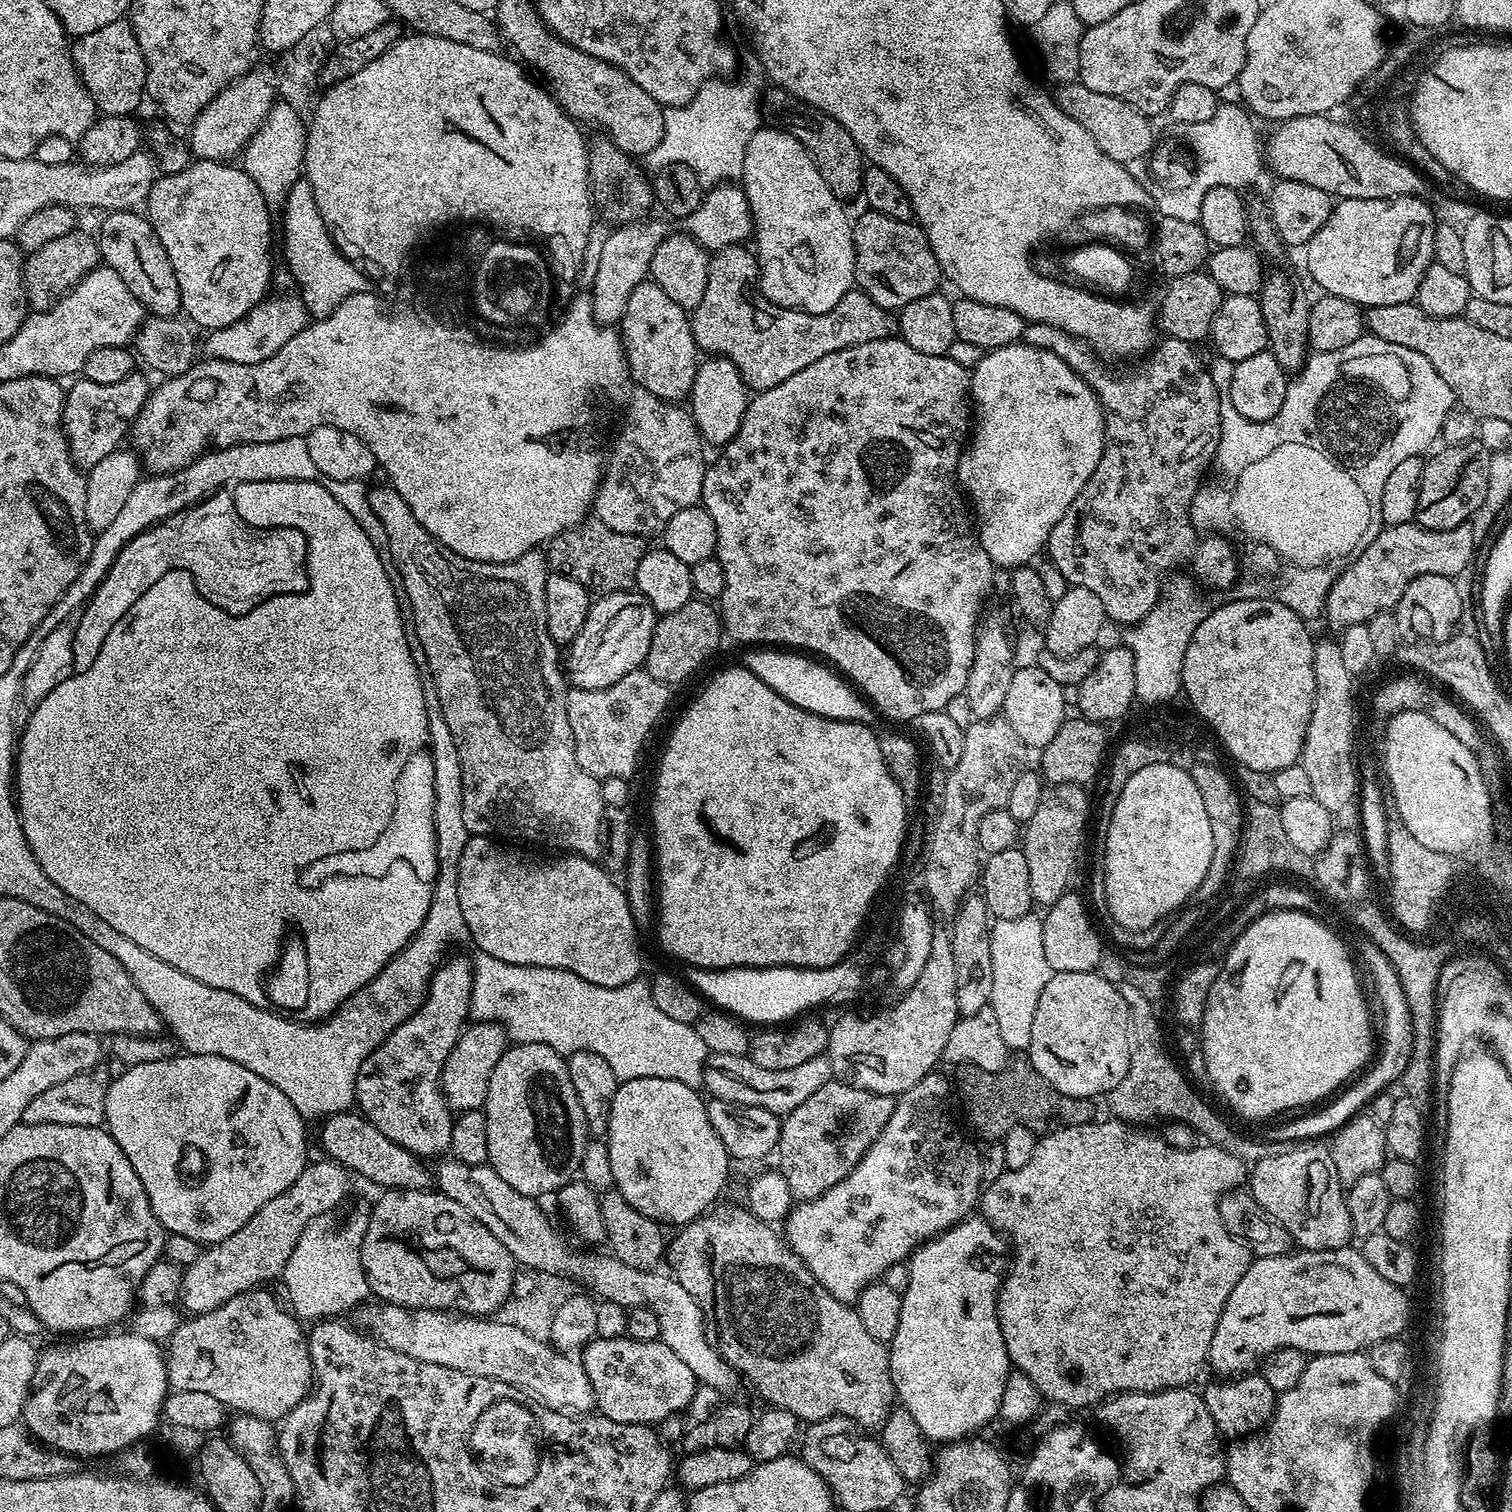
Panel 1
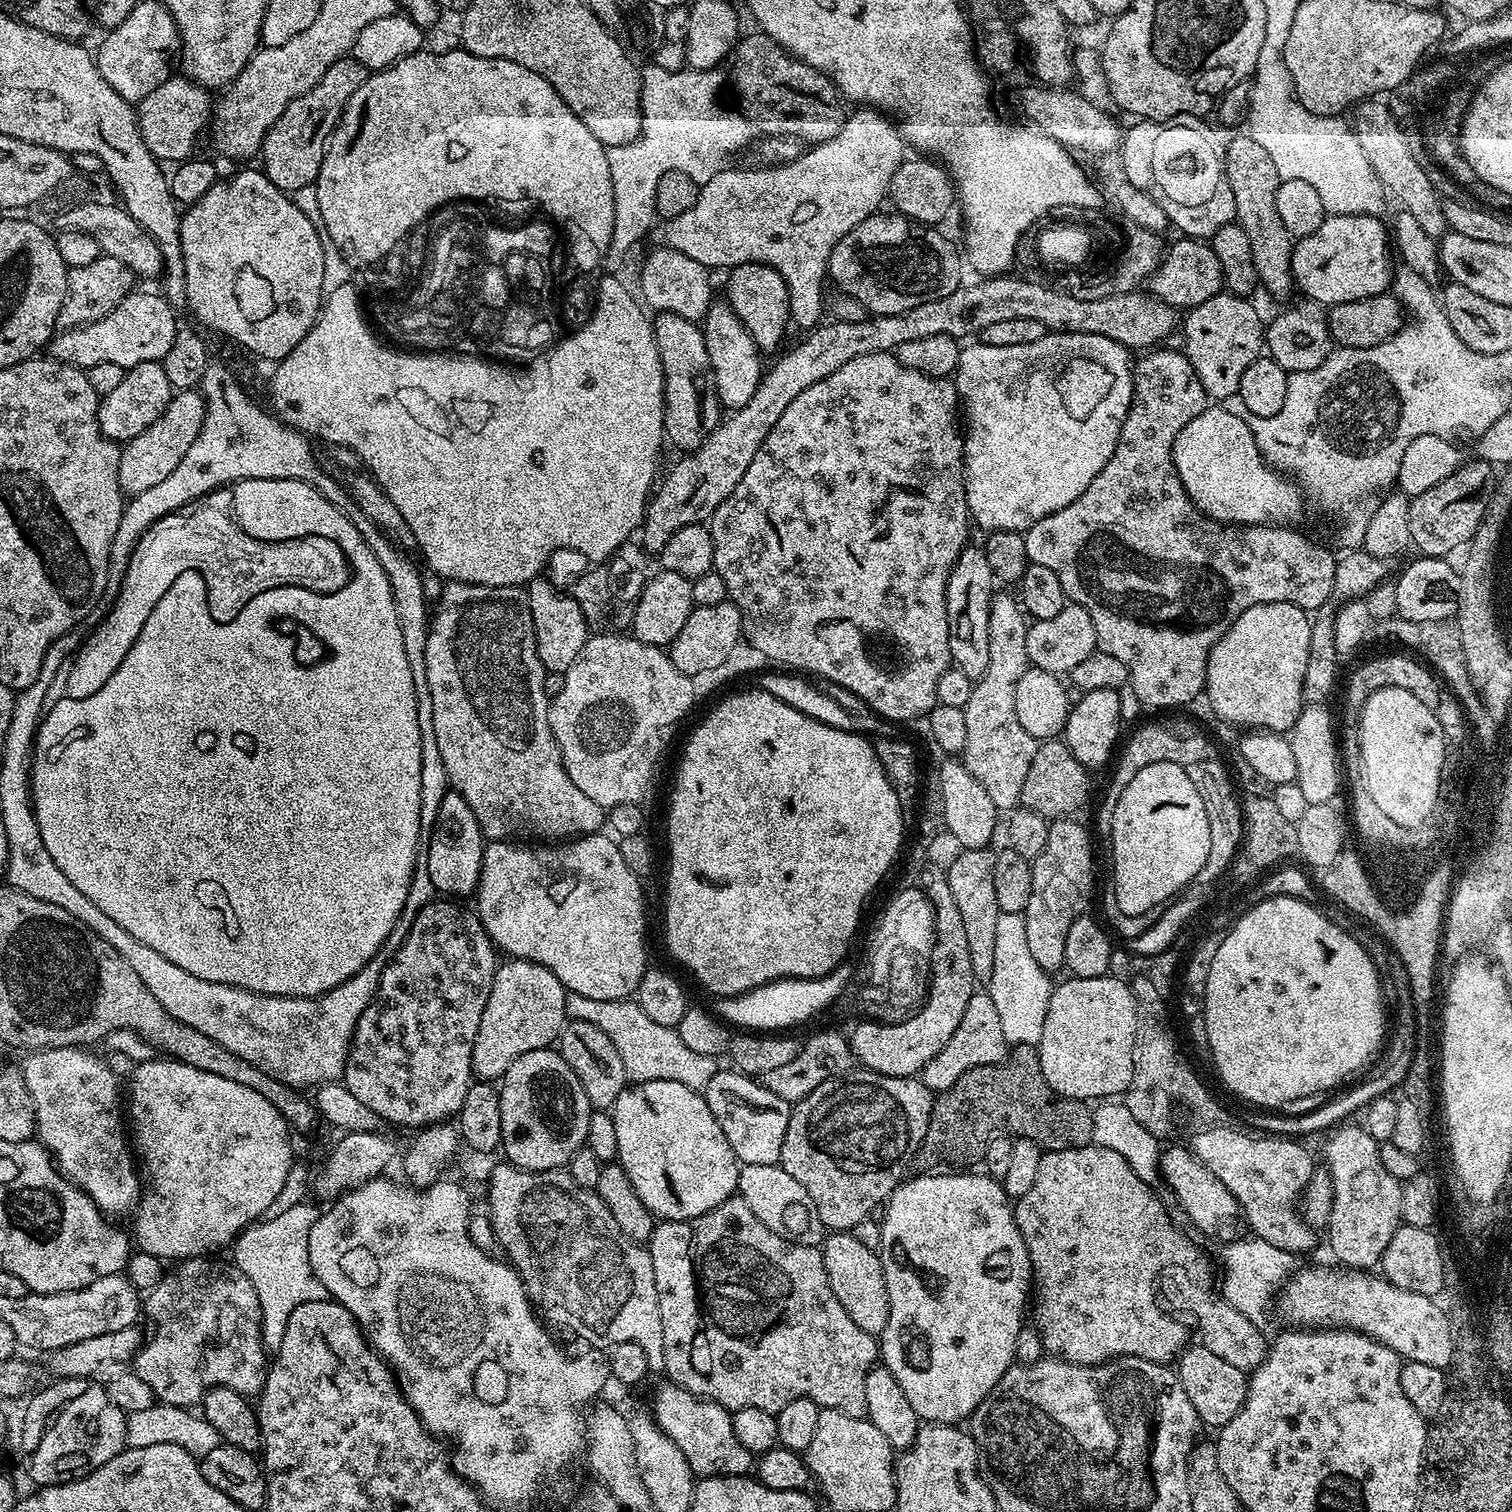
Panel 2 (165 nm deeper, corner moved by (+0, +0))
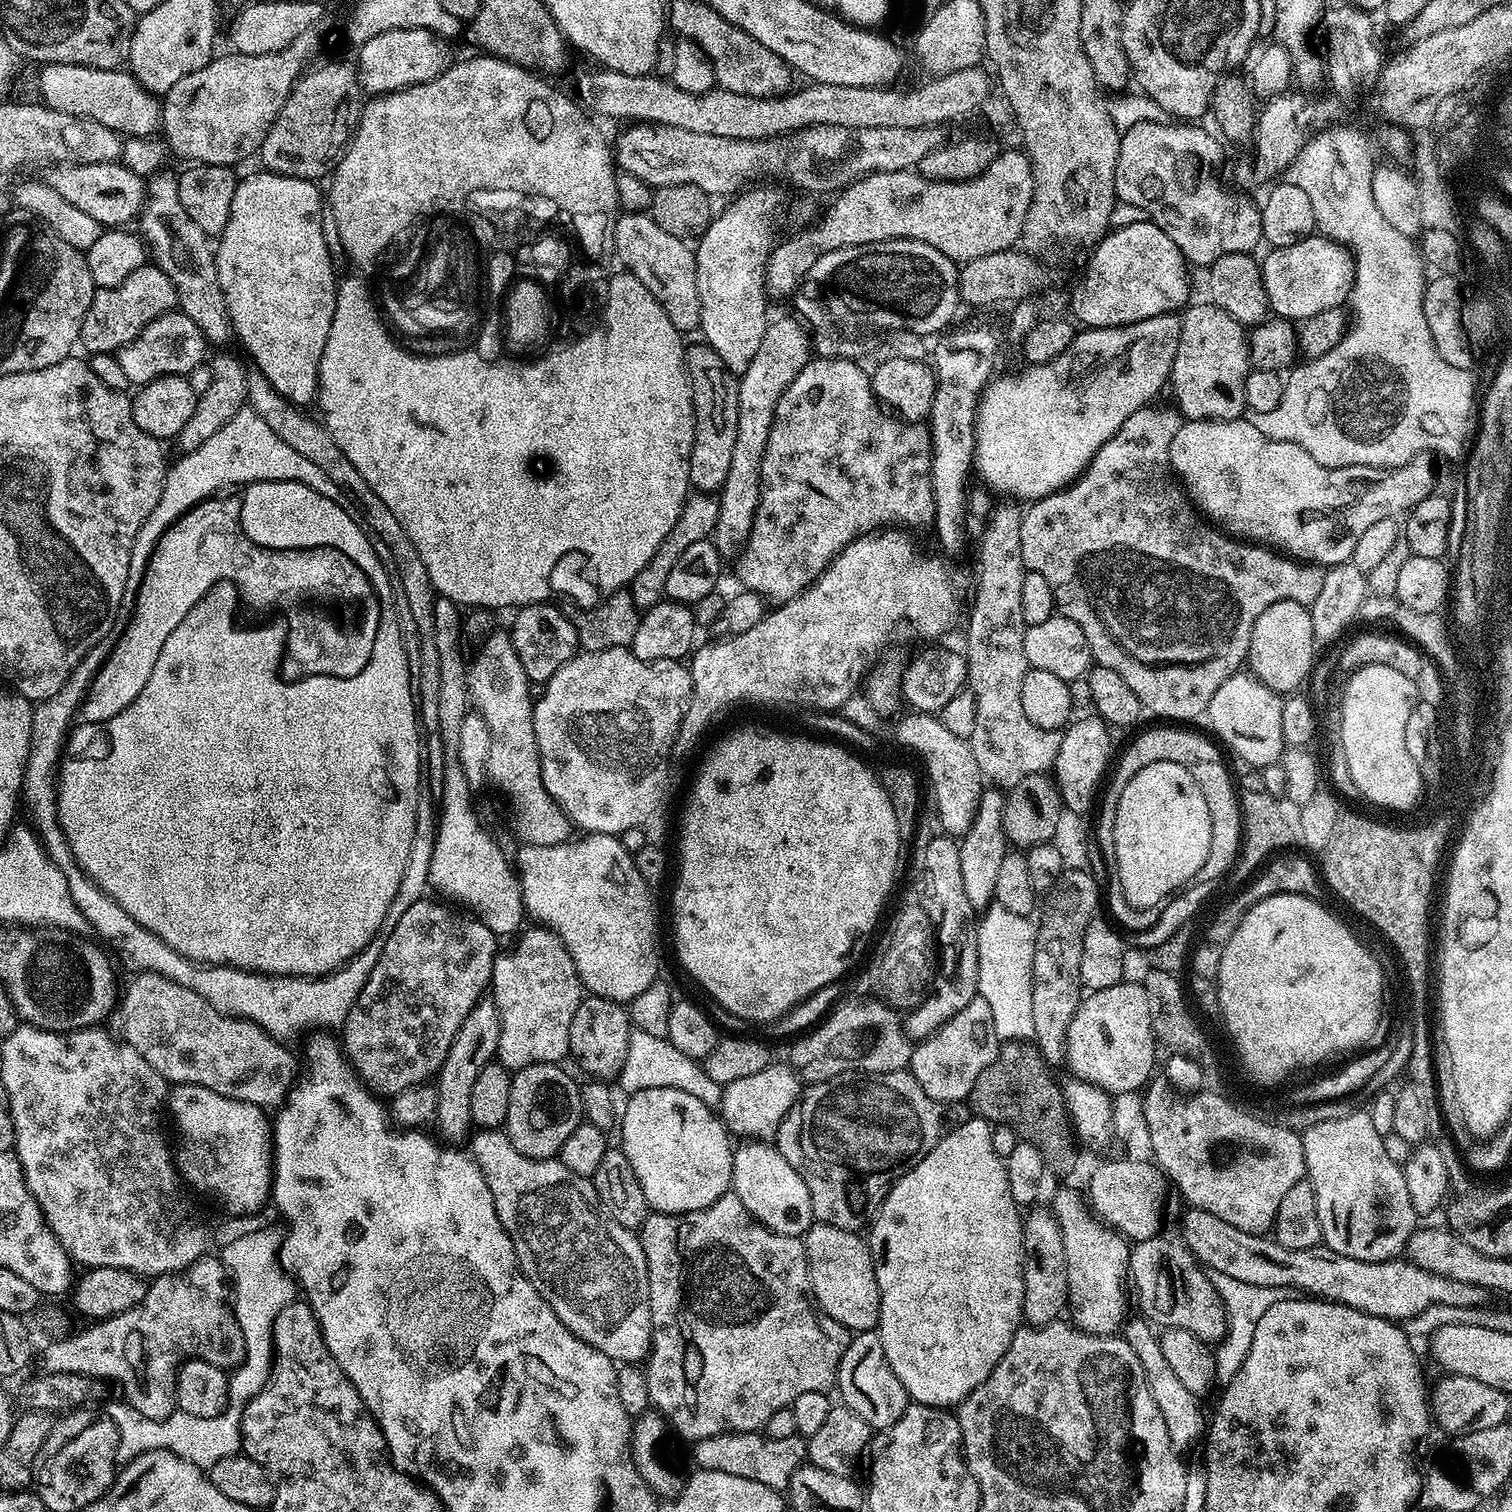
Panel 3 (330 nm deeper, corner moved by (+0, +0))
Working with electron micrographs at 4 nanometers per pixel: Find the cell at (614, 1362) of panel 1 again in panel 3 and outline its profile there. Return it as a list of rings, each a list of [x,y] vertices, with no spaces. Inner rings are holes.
[[[722,1432],[714,1438],[695,1441],[697,1469],[705,1468],[722,1474],[738,1474],[783,1493],[793,1474],[805,1463],[808,1445],[805,1437],[797,1434],[790,1438],[770,1438],[760,1432]]]

